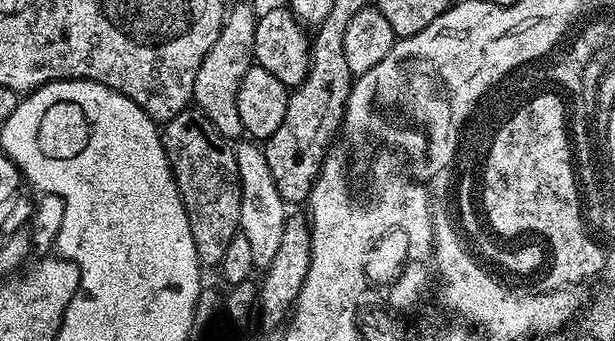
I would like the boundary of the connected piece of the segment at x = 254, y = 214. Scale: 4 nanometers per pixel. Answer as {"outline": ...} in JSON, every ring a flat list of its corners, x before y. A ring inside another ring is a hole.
{"outline":[[243,140,234,149,239,181,242,184,239,232,248,239,255,268,265,270,280,249,282,231,287,217,287,205,279,195,277,186,274,185,273,174,270,173,269,162,265,159,262,147,254,141]]}

